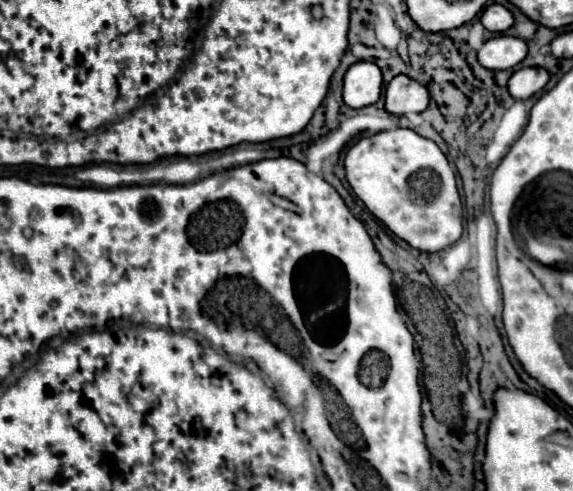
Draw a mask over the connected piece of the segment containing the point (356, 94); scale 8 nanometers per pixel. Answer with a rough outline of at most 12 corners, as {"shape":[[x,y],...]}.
{"shape":[[359,61],[345,73],[343,101],[361,109],[381,97],[381,69]]}

